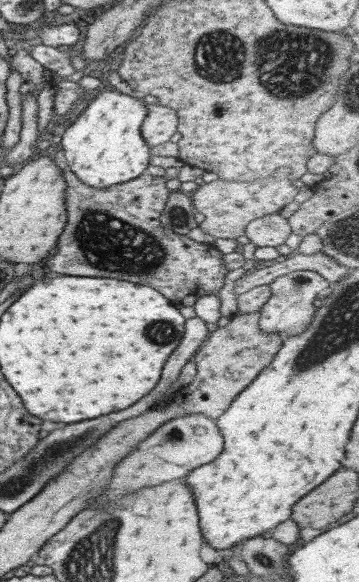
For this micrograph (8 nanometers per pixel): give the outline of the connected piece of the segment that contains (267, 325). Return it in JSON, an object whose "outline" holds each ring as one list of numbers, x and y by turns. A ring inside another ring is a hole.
{"outline":[[311,270,291,271,273,279,269,286,269,297,260,308,258,326,263,334,279,334,283,340,301,334,313,320,316,307,313,300,323,292,329,283]]}

